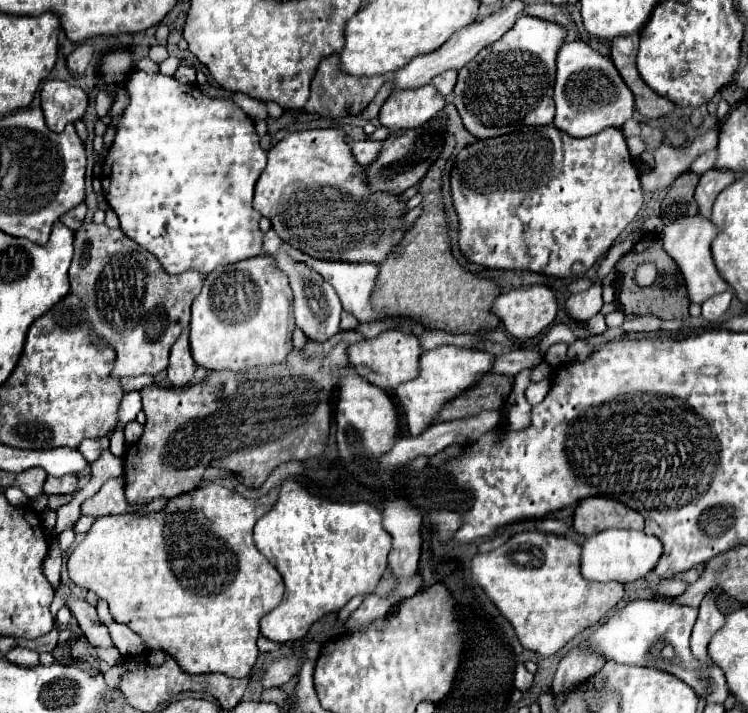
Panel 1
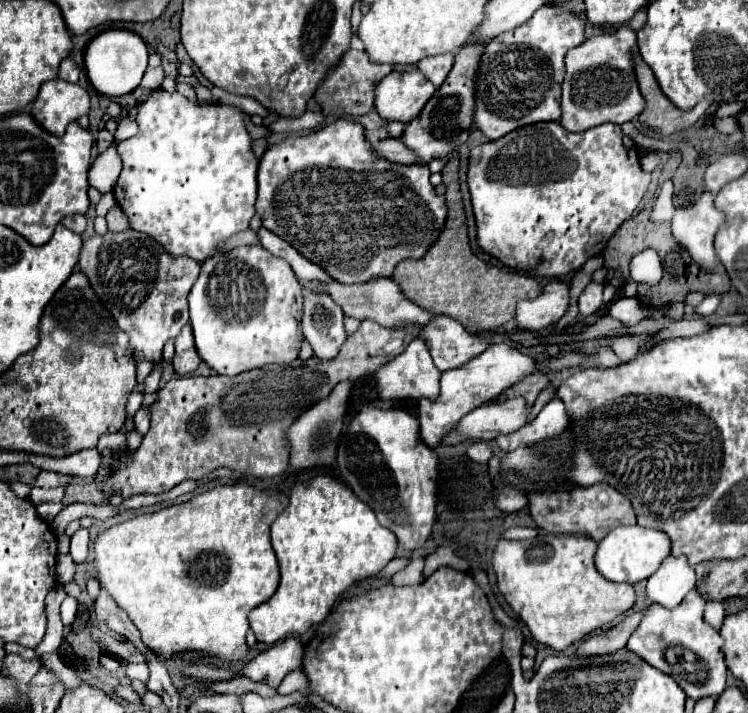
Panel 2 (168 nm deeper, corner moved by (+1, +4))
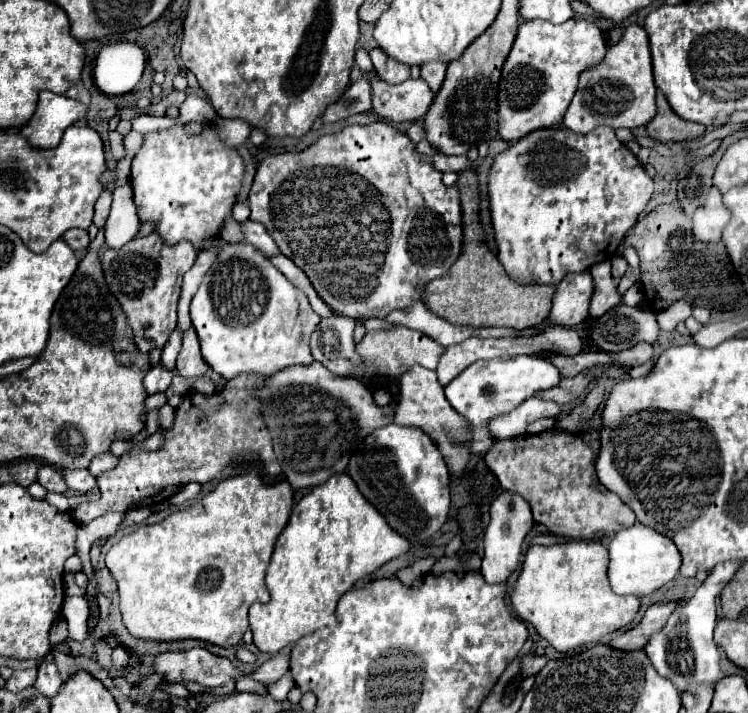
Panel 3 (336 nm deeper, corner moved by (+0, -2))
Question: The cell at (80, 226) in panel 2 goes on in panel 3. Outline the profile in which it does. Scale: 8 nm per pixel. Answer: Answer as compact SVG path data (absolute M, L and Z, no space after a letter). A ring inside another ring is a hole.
M69 229L63 239L73 247L73 249L85 249L89 245L89 233L85 229Z

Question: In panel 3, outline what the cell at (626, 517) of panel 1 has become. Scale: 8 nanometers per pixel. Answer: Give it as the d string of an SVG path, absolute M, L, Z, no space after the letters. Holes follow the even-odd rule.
M555 427L537 435L495 441L485 453L485 463L501 487L523 495L531 505L533 519L557 537L595 539L597 533L617 533L637 521L631 507L597 483L593 451L575 433L557 431Z

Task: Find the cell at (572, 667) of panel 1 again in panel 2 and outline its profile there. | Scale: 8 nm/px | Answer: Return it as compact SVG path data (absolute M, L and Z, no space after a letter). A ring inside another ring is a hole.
M632 613L624 621L620 621L616 627L608 631L596 631L580 645L578 653L580 655L606 655L606 653L614 653L626 647L630 635L636 631L640 621L642 621L642 613Z

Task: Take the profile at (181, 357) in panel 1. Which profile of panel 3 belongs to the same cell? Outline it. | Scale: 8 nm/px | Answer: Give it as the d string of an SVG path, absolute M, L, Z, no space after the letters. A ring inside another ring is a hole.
M191 327L183 333L183 347L177 357L177 371L181 377L201 377L207 369L209 369L209 365L201 357L197 333Z

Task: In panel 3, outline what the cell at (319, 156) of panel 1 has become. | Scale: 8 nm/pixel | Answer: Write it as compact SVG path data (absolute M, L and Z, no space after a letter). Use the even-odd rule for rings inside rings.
M383 121L369 123L369 125L347 125L337 133L323 135L319 137L317 143L309 145L307 149L299 153L277 153L265 157L255 173L253 187L249 191L249 207L251 207L251 221L263 223L267 233L275 239L279 245L281 253L289 257L313 283L317 289L319 297L337 313L337 315L347 315L355 317L359 321L373 319L373 317L385 317L387 311L393 309L405 309L409 307L415 299L421 299L419 289L421 283L427 283L435 277L441 277L449 271L449 267L455 263L461 251L461 207L459 207L459 191L457 187L445 187L441 181L441 173L435 171L425 155L419 155L415 151L415 145L409 141L405 133L395 131Z

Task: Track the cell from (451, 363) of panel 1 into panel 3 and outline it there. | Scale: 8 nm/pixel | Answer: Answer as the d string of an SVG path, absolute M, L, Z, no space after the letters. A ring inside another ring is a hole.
M517 355L517 357L499 357L491 361L475 361L469 365L461 375L457 375L447 387L447 401L455 411L469 421L471 439L467 441L467 447L471 453L483 453L493 445L493 437L487 429L487 423L491 417L509 413L525 399L533 397L541 389L551 389L559 383L561 375L559 369L549 361L541 357L529 357L529 355Z

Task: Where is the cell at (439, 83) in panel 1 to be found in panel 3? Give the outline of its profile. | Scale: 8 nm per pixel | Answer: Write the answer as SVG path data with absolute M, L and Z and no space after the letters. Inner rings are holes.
M429 61L429 63L421 65L421 77L429 83L433 93L437 93L441 89L443 79L445 79L445 71L447 71L447 65L441 61Z

